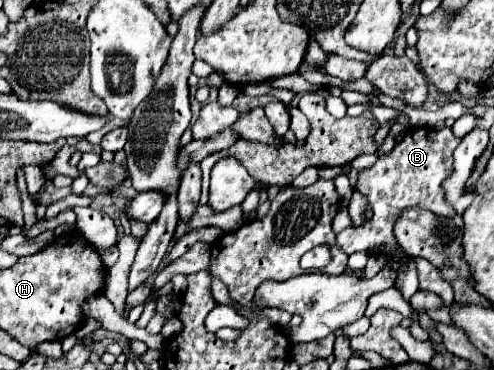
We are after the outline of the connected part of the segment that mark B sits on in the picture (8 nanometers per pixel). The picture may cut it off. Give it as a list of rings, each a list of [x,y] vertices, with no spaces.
[[[426,127],[412,129],[406,133],[404,141],[396,145],[392,153],[388,153],[386,157],[380,157],[374,167],[360,171],[356,189],[372,205],[374,217],[372,221],[364,223],[358,229],[348,227],[342,233],[338,233],[336,245],[348,255],[358,251],[376,253],[381,248],[380,245],[386,245],[386,249],[390,251],[394,249],[400,251],[400,247],[396,245],[394,233],[392,233],[392,223],[400,215],[402,209],[422,207],[438,215],[454,215],[454,207],[448,203],[442,183],[452,173],[452,153],[458,147],[458,143],[460,139],[452,133],[450,127],[444,127],[440,131],[426,129]]]

